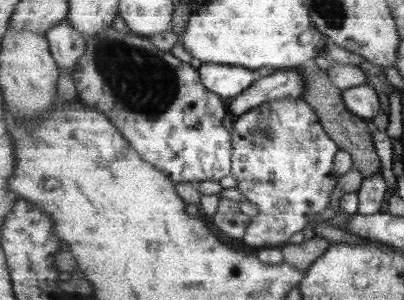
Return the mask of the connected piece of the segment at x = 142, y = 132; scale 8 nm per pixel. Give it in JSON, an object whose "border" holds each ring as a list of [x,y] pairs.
{"border":[[[112,26],[104,32],[98,34],[96,38],[89,38],[87,45],[87,52],[85,56],[81,57],[80,63],[76,66],[75,74],[73,75],[74,84],[76,86],[77,100],[89,106],[89,109],[96,109],[104,113],[113,124],[123,133],[123,137],[141,154],[146,161],[149,161],[153,166],[161,169],[173,182],[181,184],[194,184],[203,182],[203,180],[221,180],[225,176],[232,174],[232,131],[227,130],[223,126],[225,116],[229,114],[228,103],[223,101],[217,94],[210,92],[203,85],[200,78],[199,69],[191,67],[190,63],[182,61],[180,58],[173,56],[171,52],[165,52],[151,40],[151,38],[144,38],[131,34],[131,36],[123,36],[119,31]]]}

